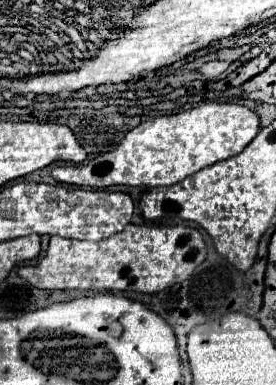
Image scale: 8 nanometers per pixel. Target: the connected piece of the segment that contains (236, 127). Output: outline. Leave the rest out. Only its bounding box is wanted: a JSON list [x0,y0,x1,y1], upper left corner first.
[52,103,260,187]

